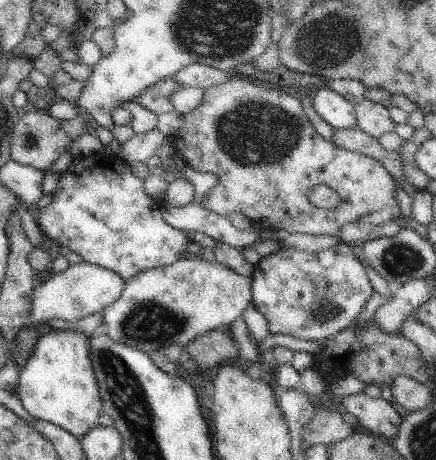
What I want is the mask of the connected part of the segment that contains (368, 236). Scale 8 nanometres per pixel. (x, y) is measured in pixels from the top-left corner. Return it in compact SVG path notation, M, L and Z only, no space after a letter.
M395 219L376 227L363 223L347 223L341 226L336 236L341 243L351 245L352 247L365 246L372 240L381 237L394 237L402 228Z

